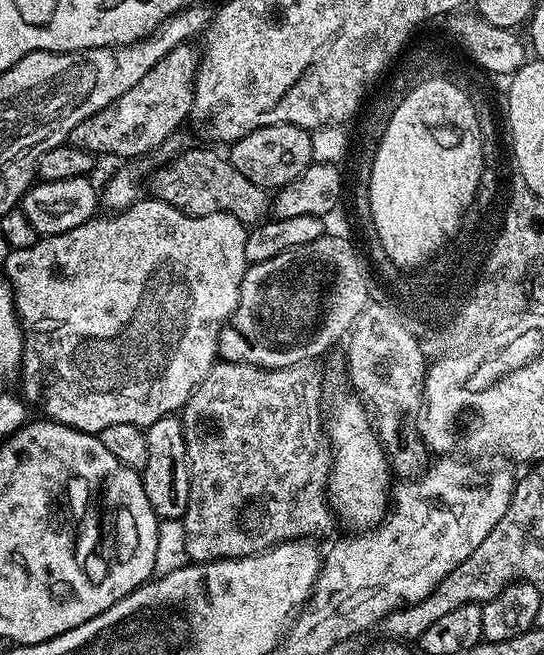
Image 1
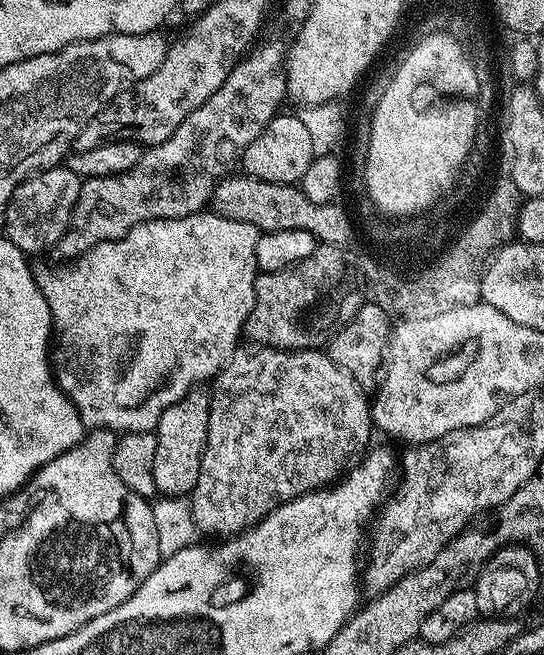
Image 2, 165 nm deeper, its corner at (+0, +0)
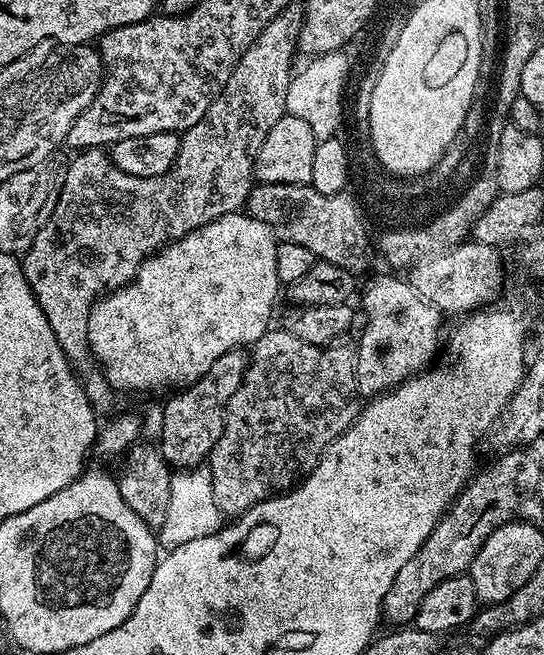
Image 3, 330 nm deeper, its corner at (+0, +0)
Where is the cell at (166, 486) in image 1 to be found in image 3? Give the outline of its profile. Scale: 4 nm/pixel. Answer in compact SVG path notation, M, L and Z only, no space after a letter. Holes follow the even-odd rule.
M243 347L222 354L222 358L218 358L202 378L198 378L198 382L177 391L173 395L176 397L165 406L164 417L160 420L158 447L164 461L173 469L199 468L207 461L224 429L224 409L234 390L238 390L249 359L249 353Z

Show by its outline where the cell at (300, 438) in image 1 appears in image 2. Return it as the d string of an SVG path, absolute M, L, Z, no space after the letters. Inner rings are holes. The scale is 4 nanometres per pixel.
M255 342L241 343L226 362L226 366L221 370L219 376L215 377L210 391L212 401L210 402L206 450L202 454L202 466L198 470L198 482L190 493L190 499L197 529L201 533L209 532L210 535L216 536L212 538L231 538L254 527L258 521L266 519L280 505L299 496L304 496L308 492L314 492L318 488L331 485L345 471L346 465L349 463L347 460L355 452L357 454L363 453L369 447L370 441L368 439L371 438L372 432L374 433L370 400L369 397L364 397L365 389L345 368L334 363L327 351L324 350L289 350L272 348L268 344Z

